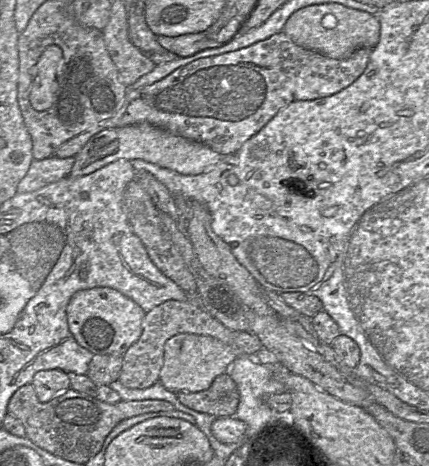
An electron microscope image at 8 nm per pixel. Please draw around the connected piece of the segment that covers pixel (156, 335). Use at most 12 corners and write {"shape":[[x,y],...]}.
{"shape":[[189,301],[145,314],[123,354],[118,380],[146,389],[159,381],[165,343],[210,336],[234,348],[232,332]]}

